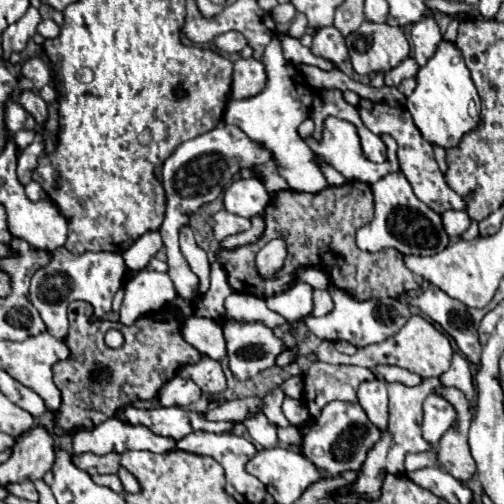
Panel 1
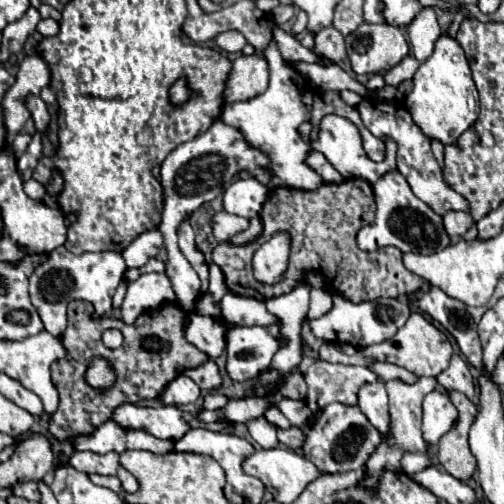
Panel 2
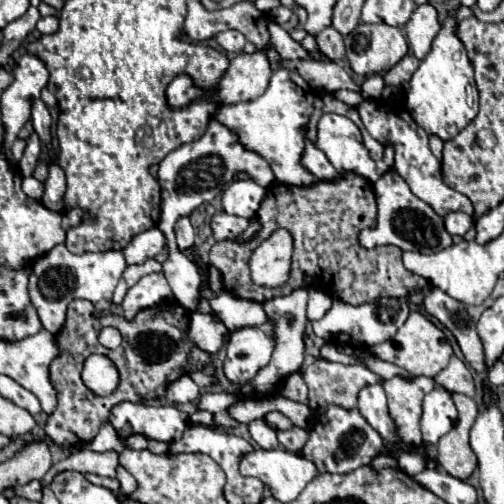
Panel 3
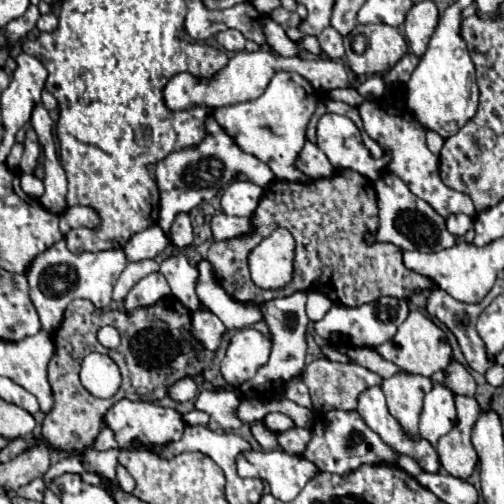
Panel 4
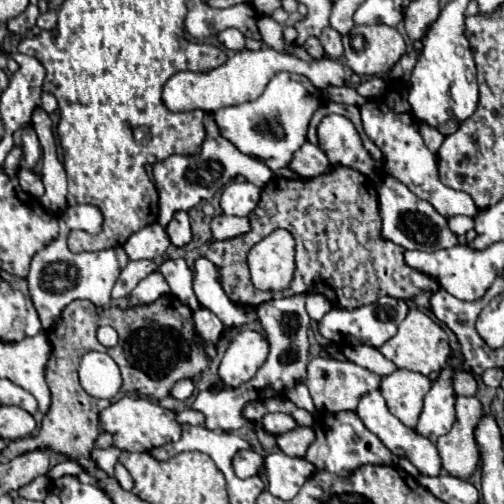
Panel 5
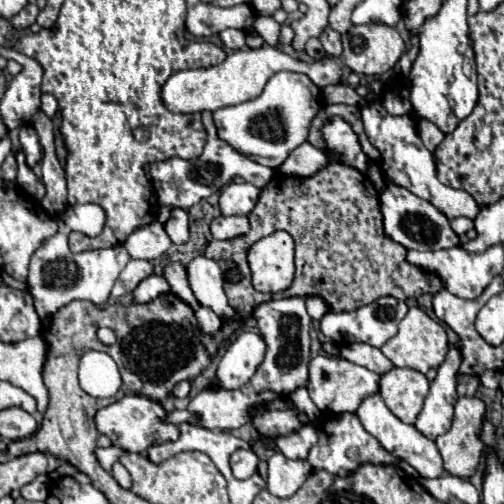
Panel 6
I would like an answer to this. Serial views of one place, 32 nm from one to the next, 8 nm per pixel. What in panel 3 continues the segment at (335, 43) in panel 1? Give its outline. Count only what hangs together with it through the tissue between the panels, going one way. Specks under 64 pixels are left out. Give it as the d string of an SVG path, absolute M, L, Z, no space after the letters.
M332 26L324 28L318 36L316 36L316 42L318 42L318 48L320 48L320 54L324 54L326 58L338 62L346 56L346 50L344 50L344 40L342 40L342 34L336 32Z

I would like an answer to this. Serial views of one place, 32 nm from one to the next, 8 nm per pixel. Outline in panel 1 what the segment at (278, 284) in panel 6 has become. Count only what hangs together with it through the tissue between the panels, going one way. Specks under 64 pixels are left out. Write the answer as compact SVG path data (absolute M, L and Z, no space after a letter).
M284 238L270 240L256 254L256 270L258 270L258 276L260 278L272 278L276 272L280 272L282 266L284 266L286 254L288 254L288 250L286 250L286 240Z

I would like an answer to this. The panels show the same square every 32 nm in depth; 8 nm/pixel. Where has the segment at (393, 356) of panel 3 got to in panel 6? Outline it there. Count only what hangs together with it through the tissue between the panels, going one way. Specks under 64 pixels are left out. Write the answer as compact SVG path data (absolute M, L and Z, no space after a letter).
M412 306L408 314L404 316L404 320L398 324L398 334L390 338L380 350L394 366L412 368L426 374L430 368L438 368L440 360L444 360L448 352L448 338L446 338L444 328L436 320L432 320L422 308Z

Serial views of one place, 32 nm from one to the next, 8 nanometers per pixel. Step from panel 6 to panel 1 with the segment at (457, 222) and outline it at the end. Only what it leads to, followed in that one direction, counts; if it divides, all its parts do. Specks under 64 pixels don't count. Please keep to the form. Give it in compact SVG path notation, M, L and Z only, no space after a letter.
M448 210L442 214L442 222L444 222L444 230L448 232L448 236L462 236L468 230L472 220L462 210Z

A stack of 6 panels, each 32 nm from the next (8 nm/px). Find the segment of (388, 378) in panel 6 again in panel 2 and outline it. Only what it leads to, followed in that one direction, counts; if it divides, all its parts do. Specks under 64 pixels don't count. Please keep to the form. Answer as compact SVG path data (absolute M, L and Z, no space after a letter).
M418 378L418 382L414 384L406 384L402 380L390 380L386 382L386 392L390 398L390 418L392 418L392 430L390 436L384 438L384 442L380 444L380 448L376 448L376 452L370 456L366 470L368 470L368 478L364 480L364 486L372 488L378 480L378 476L384 470L400 470L400 458L404 452L408 450L420 450L426 452L428 444L422 438L422 430L420 430L420 422L422 422L422 400L428 392L432 392L438 386L436 378Z

